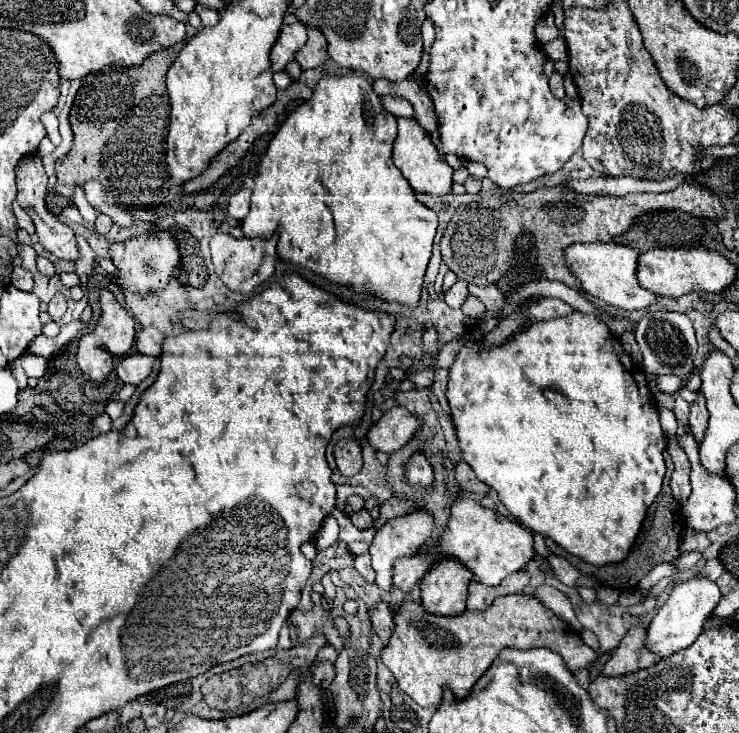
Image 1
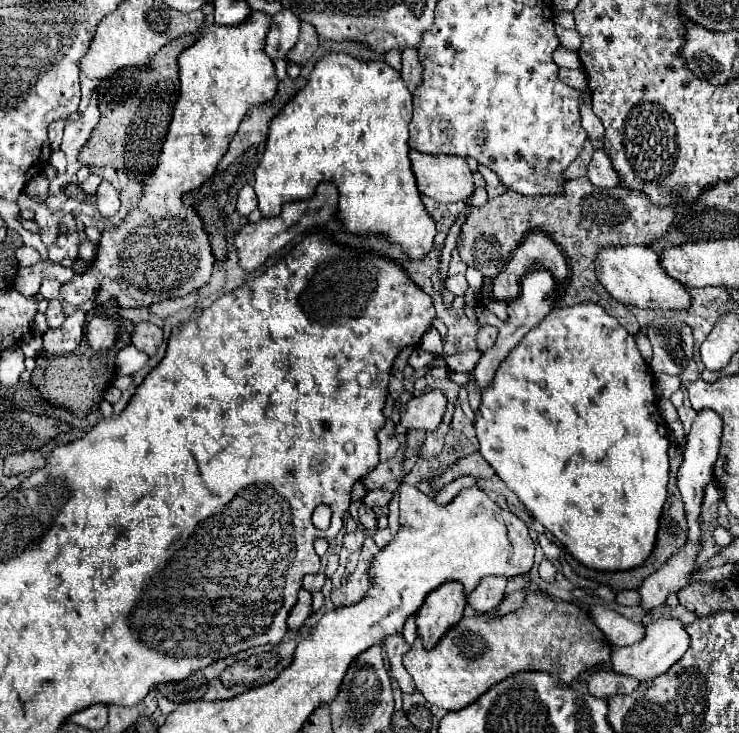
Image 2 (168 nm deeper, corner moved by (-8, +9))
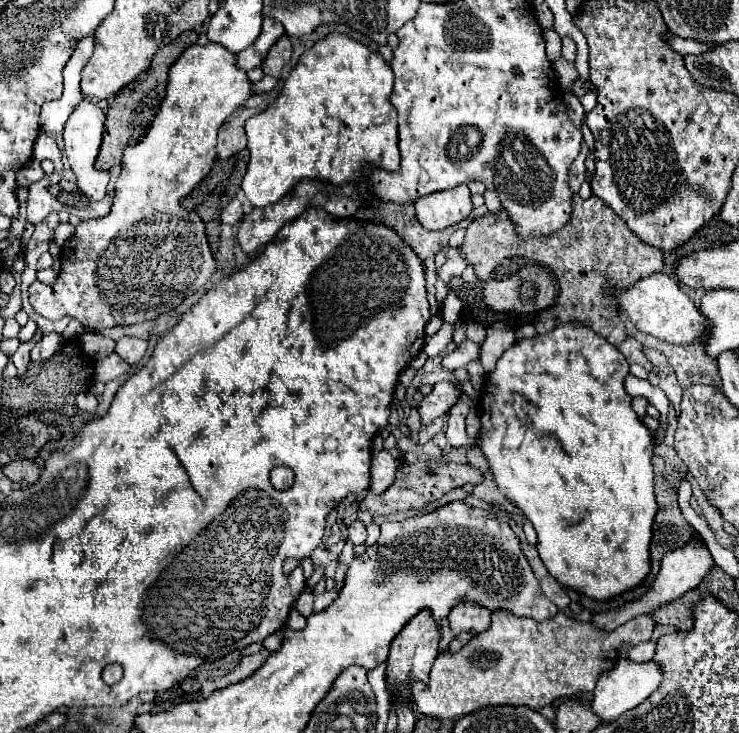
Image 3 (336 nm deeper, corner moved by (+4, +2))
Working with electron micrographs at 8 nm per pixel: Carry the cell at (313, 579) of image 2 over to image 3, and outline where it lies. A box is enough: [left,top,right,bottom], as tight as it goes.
[294,588,314,616]

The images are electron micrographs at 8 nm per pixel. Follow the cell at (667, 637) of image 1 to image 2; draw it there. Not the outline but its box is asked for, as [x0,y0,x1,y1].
[612,619,688,683]

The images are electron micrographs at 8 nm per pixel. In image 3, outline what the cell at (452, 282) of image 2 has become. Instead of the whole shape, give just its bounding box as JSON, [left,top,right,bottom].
[444,292,462,324]

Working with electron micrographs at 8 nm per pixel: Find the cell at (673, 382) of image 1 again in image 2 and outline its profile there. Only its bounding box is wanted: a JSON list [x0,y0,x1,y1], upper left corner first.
[654,373,680,397]

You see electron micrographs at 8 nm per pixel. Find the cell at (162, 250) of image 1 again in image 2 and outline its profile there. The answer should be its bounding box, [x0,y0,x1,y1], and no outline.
[60,11,276,309]

